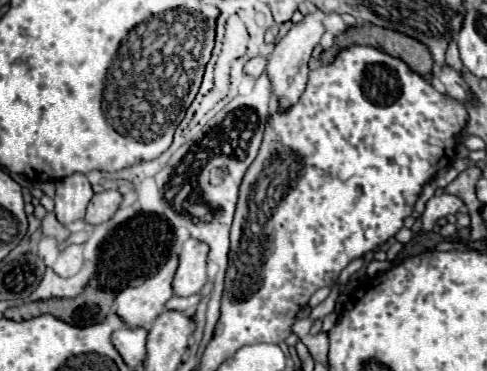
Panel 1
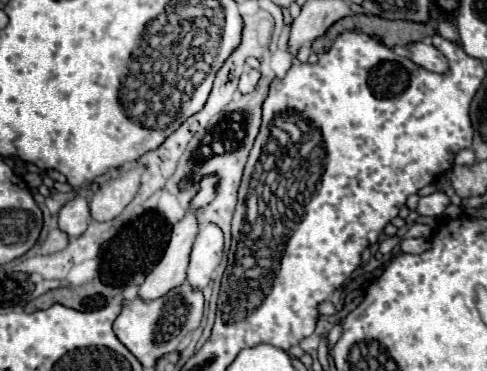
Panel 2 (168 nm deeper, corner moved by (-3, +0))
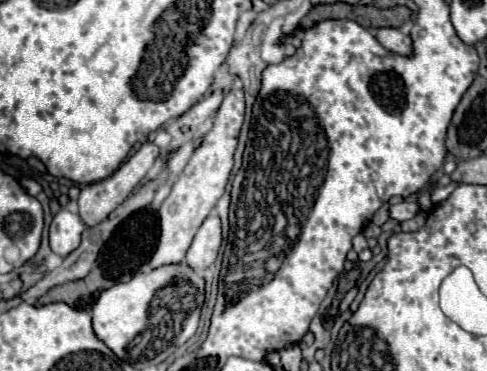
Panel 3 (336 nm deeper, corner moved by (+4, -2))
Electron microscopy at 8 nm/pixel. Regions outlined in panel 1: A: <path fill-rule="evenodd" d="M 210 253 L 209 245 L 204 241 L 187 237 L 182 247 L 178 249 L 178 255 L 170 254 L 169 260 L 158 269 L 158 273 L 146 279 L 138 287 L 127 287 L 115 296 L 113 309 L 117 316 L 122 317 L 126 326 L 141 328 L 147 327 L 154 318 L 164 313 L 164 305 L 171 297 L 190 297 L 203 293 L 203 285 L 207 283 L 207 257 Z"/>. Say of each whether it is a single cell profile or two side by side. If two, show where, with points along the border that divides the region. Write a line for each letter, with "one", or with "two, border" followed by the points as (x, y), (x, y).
A: two, border (178, 255), (177, 267), (171, 283), (175, 294)

